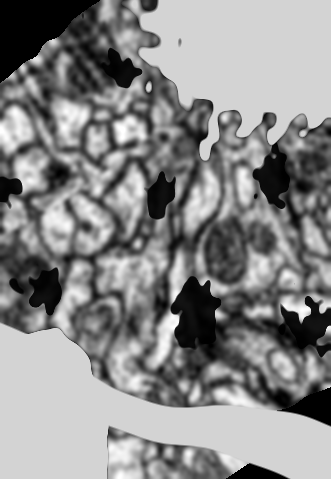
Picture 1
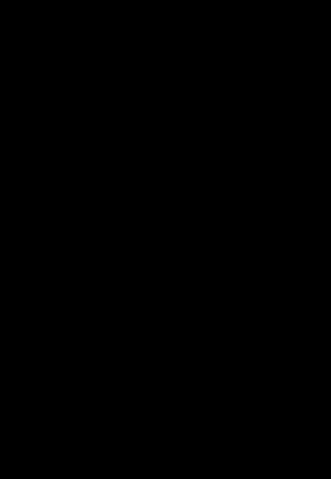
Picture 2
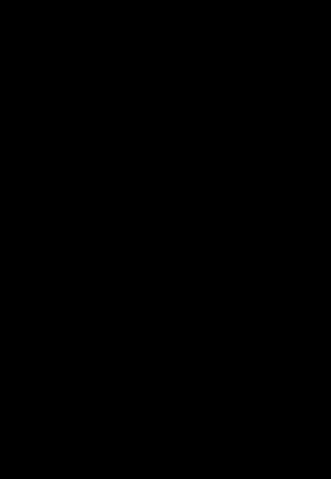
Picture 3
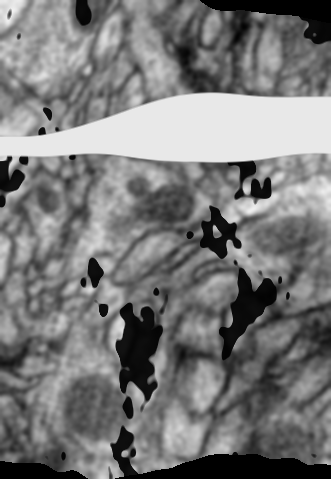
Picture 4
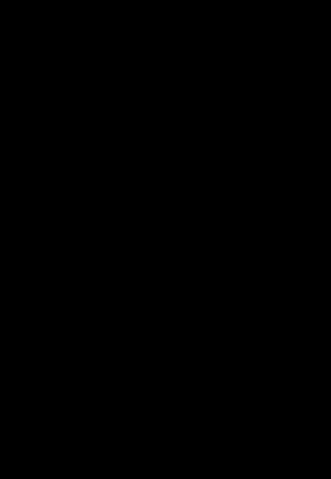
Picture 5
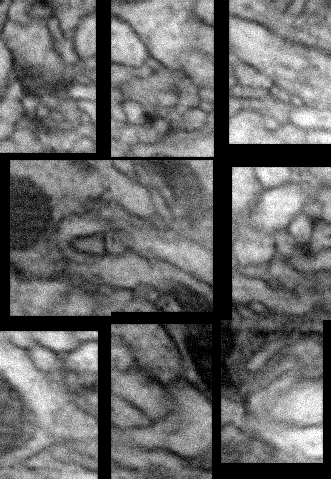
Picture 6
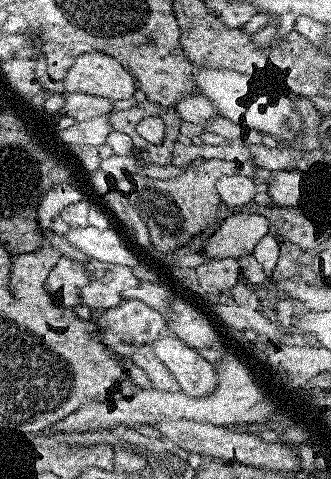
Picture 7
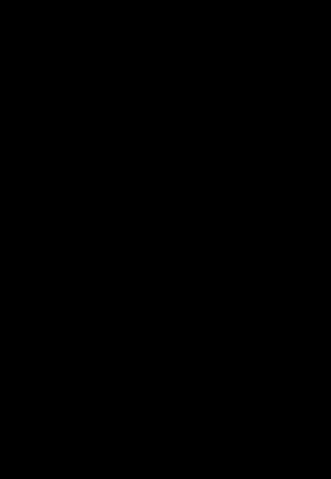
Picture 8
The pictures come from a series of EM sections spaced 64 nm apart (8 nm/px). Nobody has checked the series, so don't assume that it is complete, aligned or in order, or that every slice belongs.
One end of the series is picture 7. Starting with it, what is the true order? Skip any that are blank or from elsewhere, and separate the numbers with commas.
7, 6, 4, 1

